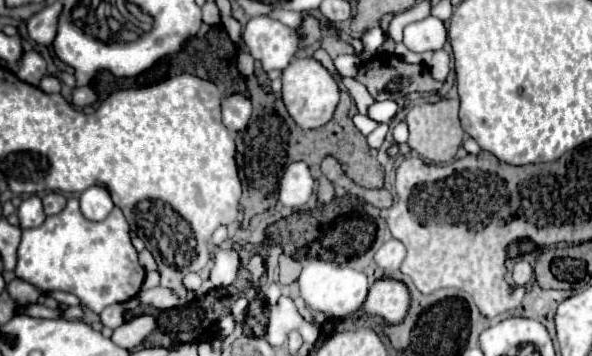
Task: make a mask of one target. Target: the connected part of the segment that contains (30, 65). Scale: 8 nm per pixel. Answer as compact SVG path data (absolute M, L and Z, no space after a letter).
M26 51L22 57L22 67L16 75L26 83L36 85L46 75L46 61L36 51Z

